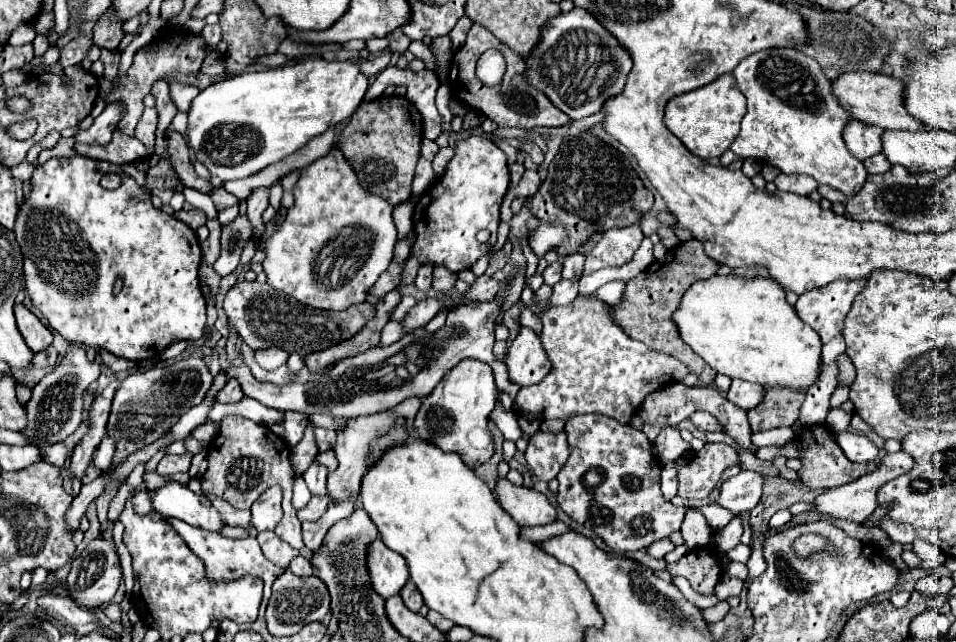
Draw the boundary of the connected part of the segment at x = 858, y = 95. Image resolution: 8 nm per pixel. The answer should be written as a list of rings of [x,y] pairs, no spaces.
[[[845,72],[833,80],[831,88],[839,104],[847,112],[851,112],[851,118],[855,120],[881,126],[883,130],[921,130],[923,128],[923,124],[917,118],[913,118],[901,102],[903,82],[899,78],[887,76],[881,72]]]

